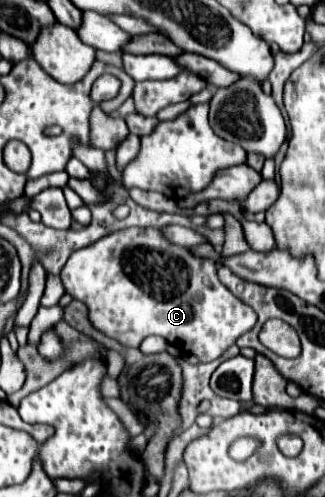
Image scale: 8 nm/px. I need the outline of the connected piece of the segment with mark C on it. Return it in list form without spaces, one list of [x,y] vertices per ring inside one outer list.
[[[123,228],[103,236],[101,240],[71,254],[61,270],[61,280],[67,294],[85,302],[91,324],[125,346],[139,346],[143,338],[155,334],[163,336],[169,344],[179,346],[183,352],[195,354],[201,362],[211,362],[257,322],[257,314],[235,298],[225,284],[221,284],[215,260],[195,256],[185,246],[173,244],[159,228]]]

